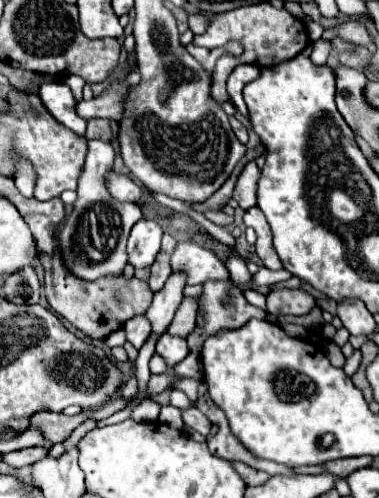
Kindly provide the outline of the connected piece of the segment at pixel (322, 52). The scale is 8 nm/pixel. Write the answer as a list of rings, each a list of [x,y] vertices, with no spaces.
[[[324,38],[316,40],[316,42],[314,42],[314,48],[312,48],[312,54],[310,54],[312,62],[324,64],[326,58],[328,58],[328,54],[330,54],[330,50],[332,50],[332,42],[330,42],[330,40],[324,40]]]

